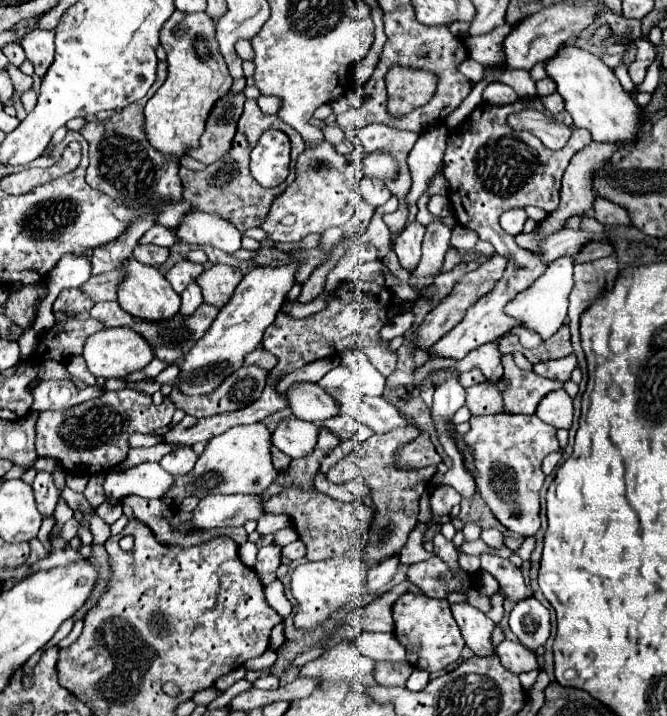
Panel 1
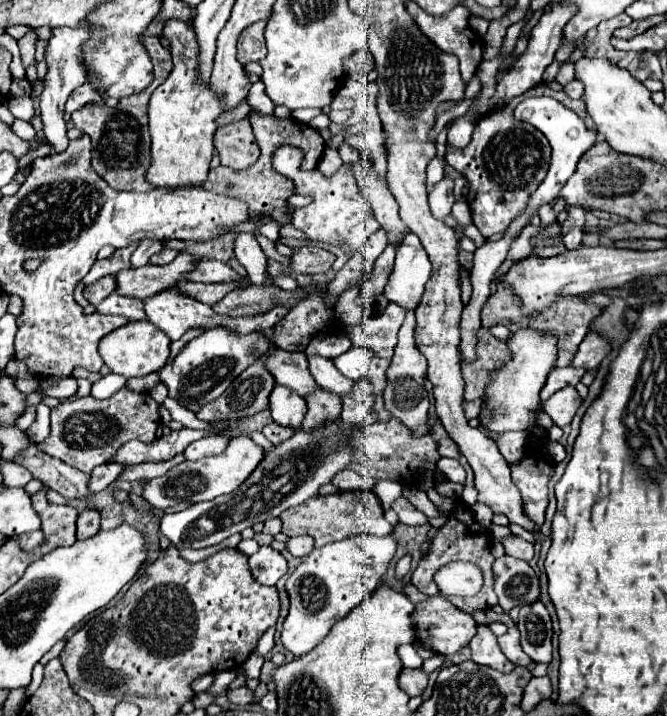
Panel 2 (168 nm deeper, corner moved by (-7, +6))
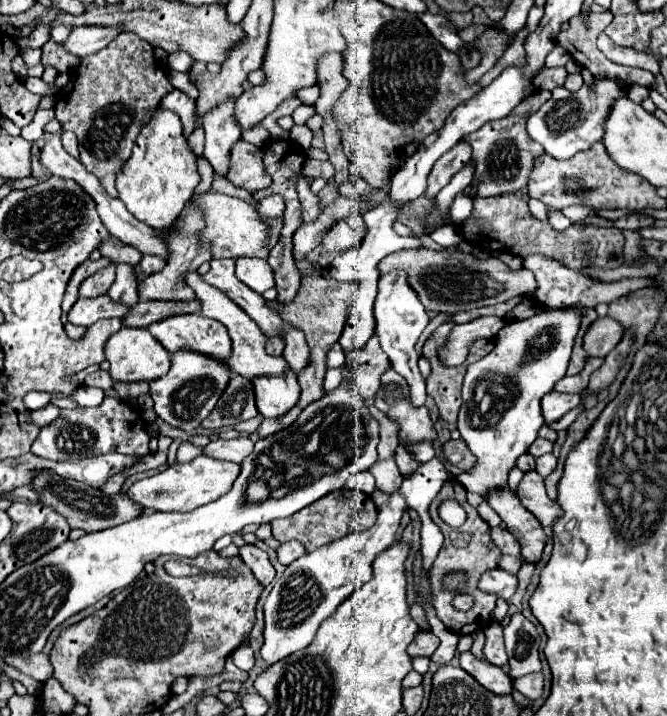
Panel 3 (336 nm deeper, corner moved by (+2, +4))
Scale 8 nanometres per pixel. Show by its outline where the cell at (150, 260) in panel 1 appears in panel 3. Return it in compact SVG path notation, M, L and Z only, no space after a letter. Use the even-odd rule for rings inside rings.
M143 256L141 262L139 262L139 268L143 274L153 274L153 272L159 272L165 268L165 260L161 256Z

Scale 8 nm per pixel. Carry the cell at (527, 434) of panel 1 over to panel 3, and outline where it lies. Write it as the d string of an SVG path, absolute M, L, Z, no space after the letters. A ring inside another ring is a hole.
M531 470L525 472L523 480L519 482L517 488L517 496L521 498L523 506L541 522L541 526L551 526L553 520L561 514L561 508L557 506L557 502L549 500L545 494L545 486L543 486L543 478Z

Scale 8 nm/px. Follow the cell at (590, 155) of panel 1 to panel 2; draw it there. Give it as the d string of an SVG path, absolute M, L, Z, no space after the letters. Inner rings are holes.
M570 206L568 208L568 220L562 224L562 234L566 234L572 226L584 226L584 214L588 210L586 208L578 208L578 206Z

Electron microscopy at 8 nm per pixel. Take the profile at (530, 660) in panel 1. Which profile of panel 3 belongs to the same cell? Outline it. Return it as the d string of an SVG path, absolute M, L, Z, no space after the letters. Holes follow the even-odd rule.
M491 622L489 626L485 626L485 648L483 654L491 664L497 666L505 666L507 664L507 652L505 652L505 642L503 642L503 628L497 622Z

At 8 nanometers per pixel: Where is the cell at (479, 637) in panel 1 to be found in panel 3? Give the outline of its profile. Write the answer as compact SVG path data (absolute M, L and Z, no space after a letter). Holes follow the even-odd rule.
M461 652L461 668L471 672L471 676L485 688L497 694L511 694L511 678L499 668L489 664L485 658L475 658L471 652Z

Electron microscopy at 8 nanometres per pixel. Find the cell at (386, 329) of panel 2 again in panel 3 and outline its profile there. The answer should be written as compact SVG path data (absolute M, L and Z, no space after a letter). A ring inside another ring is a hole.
M377 334L369 338L361 352L347 352L347 364L353 372L351 386L361 396L361 400L371 400L379 388L379 376L389 368L389 358L379 346Z

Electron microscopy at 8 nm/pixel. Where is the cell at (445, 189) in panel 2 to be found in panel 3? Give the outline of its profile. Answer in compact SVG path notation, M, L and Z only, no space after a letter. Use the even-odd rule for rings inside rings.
M459 140L449 152L445 152L433 166L429 178L427 178L427 188L425 188L425 196L429 200L435 200L435 196L441 192L443 186L449 184L449 180L453 178L453 174L457 174L467 162L471 160L471 152L469 152L469 144L465 144L463 140Z

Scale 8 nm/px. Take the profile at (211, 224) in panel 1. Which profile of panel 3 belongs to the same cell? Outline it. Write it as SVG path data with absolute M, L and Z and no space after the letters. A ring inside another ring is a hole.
M237 258L235 274L243 284L247 284L257 294L263 294L267 288L275 286L273 270L263 258Z

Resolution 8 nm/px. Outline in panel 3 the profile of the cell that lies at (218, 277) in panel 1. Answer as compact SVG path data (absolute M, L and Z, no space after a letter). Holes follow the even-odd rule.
M141 300L135 306L131 306L131 316L125 316L125 326L135 328L147 328L149 324L173 316L173 314L199 314L201 312L201 300L189 300L189 302L161 302L161 300Z

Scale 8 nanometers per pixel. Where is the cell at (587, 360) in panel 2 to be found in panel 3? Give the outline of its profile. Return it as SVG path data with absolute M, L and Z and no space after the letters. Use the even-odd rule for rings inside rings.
M609 316L597 318L583 336L583 350L587 358L605 358L617 346L621 336L623 326L617 320Z

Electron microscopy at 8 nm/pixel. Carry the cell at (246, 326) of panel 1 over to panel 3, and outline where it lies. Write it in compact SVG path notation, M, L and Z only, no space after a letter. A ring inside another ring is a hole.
M195 350L175 352L171 356L171 370L165 376L149 382L151 398L155 402L155 412L167 424L181 428L185 432L191 432L215 408L229 378L231 378L229 366L217 358L203 356L201 352L195 352Z

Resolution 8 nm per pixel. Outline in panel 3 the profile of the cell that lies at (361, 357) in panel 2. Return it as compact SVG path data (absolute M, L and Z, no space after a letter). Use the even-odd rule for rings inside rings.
M345 364L339 368L329 368L325 374L325 392L335 390L343 382L343 378L345 378Z

